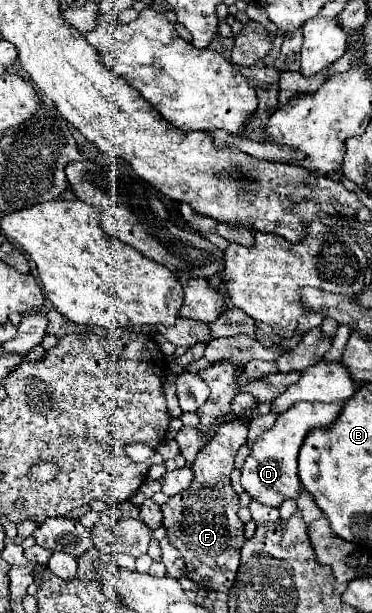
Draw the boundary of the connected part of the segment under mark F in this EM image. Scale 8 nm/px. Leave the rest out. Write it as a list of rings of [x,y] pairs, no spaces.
[[[242,419],[224,423],[198,453],[192,465],[194,481],[190,489],[174,495],[166,505],[162,505],[162,525],[168,529],[170,543],[174,543],[184,555],[186,575],[196,583],[206,583],[210,579],[212,591],[228,591],[234,585],[240,563],[240,549],[246,543],[244,523],[238,517],[240,499],[230,485],[230,471],[234,469],[236,451],[246,445],[246,441],[248,427]]]

